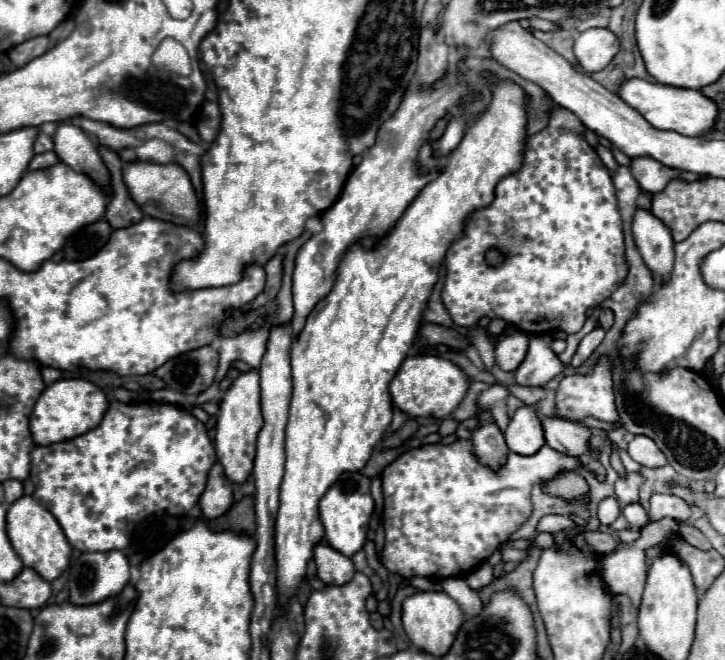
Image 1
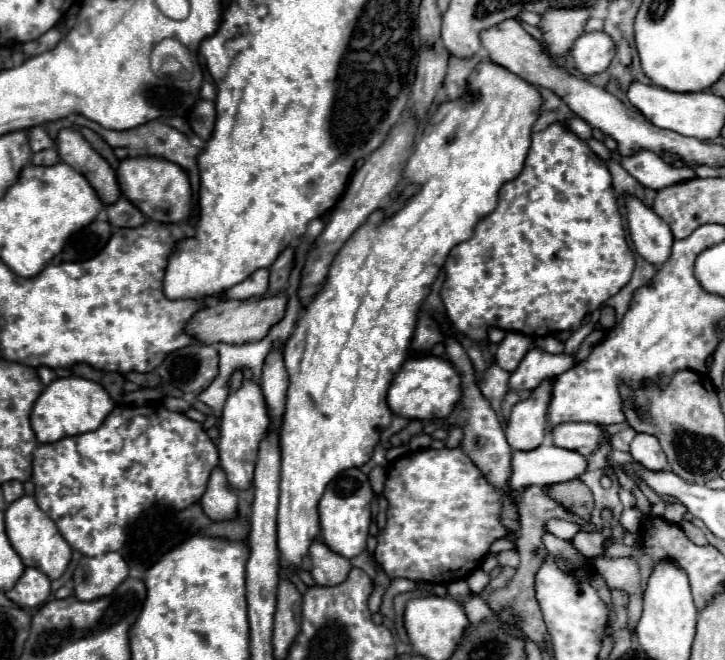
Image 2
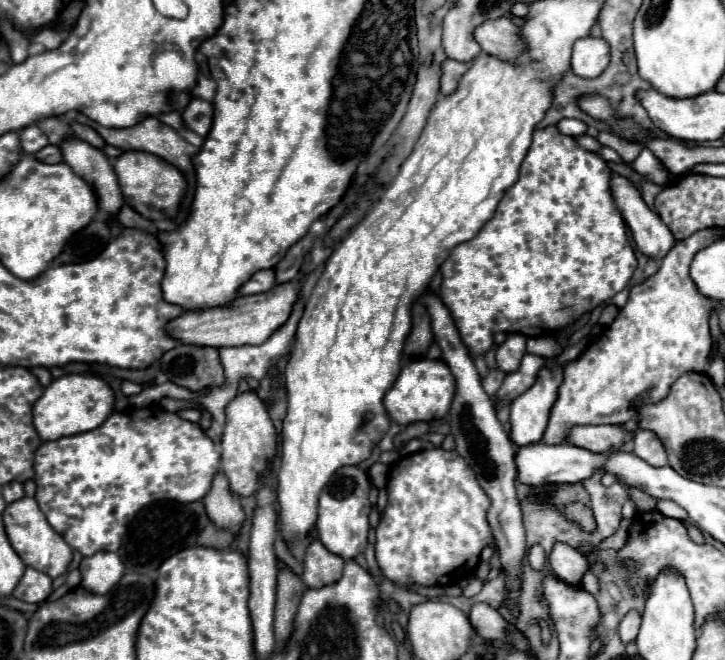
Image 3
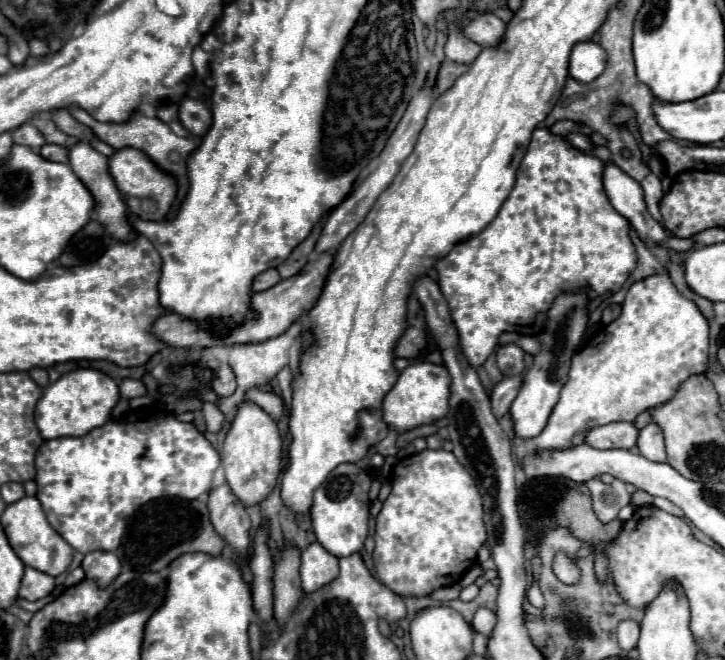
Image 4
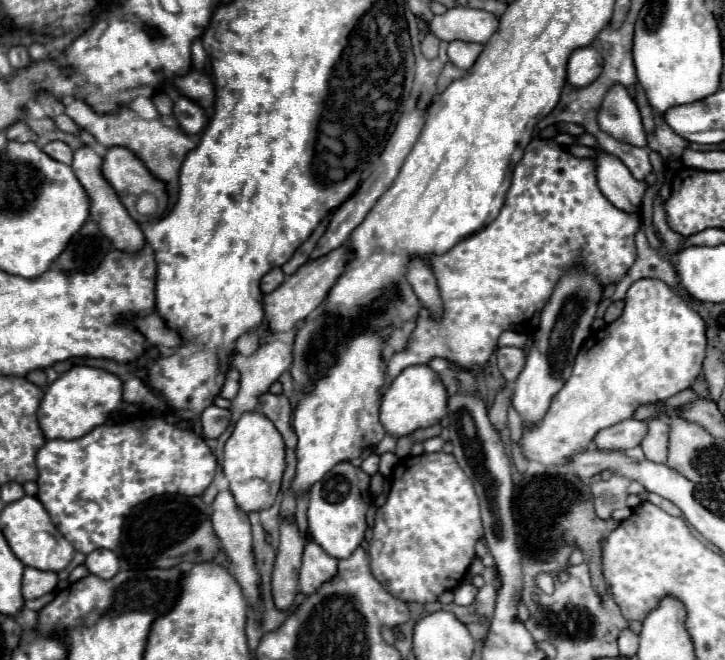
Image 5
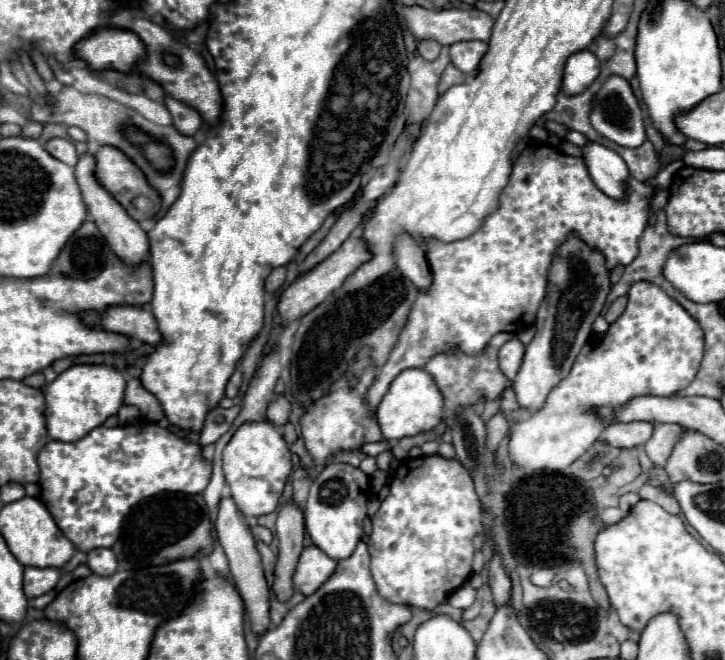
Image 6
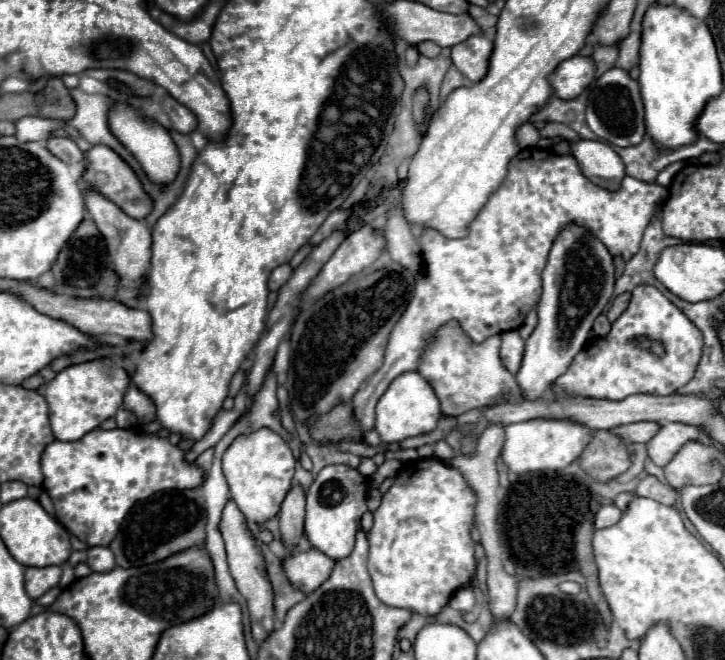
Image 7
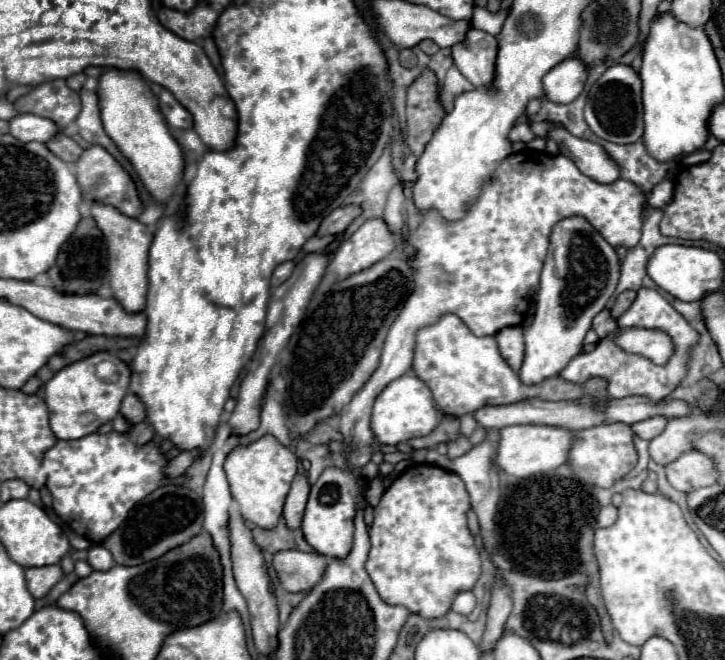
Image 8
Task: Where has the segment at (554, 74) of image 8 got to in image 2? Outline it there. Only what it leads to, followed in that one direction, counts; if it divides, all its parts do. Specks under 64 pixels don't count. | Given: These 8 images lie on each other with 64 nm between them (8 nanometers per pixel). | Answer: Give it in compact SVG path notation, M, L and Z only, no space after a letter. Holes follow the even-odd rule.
M584 32L572 46L574 64L584 76L604 72L612 62L614 54L614 40L606 32Z

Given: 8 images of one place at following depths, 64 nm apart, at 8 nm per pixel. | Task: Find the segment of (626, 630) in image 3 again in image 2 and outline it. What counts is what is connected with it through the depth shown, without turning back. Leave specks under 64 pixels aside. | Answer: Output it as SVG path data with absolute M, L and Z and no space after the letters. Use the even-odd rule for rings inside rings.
M594 558L596 572L604 578L610 590L622 590L630 596L628 626L634 628L642 614L642 590L640 590L640 566L636 558Z

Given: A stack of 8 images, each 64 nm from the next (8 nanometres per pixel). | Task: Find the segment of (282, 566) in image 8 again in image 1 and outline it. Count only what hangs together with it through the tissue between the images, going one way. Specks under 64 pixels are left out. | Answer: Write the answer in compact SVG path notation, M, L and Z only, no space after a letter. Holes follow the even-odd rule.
M318 544L314 548L314 562L318 566L318 578L328 586L346 584L356 574L354 562L328 544Z

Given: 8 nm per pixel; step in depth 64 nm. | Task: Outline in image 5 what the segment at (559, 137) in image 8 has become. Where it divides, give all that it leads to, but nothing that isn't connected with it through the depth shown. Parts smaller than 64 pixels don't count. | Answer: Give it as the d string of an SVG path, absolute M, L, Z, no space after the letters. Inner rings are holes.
M600 152L596 156L596 174L598 174L598 186L602 194L616 208L630 214L642 212L642 198L647 184L636 180L616 156Z

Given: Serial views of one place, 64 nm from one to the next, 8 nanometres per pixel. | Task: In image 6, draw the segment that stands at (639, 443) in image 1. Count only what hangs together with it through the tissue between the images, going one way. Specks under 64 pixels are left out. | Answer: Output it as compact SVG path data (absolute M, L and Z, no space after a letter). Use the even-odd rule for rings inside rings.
M654 424L654 432L652 432L650 440L644 444L644 450L656 466L666 464L674 444L678 442L680 432L682 432L682 428L678 424Z

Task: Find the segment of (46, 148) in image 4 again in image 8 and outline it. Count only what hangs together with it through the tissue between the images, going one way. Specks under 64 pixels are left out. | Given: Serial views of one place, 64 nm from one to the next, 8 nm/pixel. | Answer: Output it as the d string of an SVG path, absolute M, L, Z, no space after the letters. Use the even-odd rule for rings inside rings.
M62 132L56 134L54 138L50 138L46 142L46 146L48 146L48 150L52 154L56 154L58 158L62 158L64 162L76 162L80 158L80 154L82 154L82 148L70 136L66 136Z

